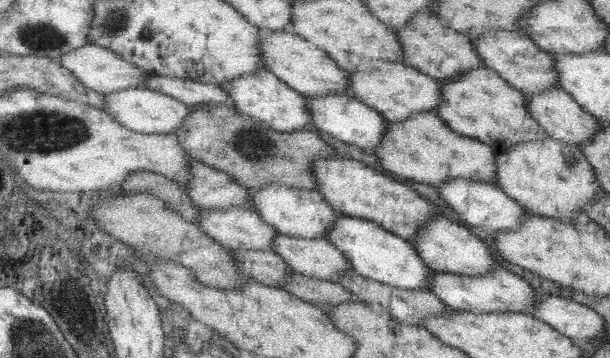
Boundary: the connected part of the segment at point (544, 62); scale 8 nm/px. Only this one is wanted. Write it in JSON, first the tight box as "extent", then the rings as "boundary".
{"extent":[473,30,558,94],"boundary":[[[497,30],[473,37],[475,48],[485,61],[485,67],[495,69],[518,91],[525,94],[541,93],[558,87],[553,55],[539,48],[528,36],[516,31]]]}

